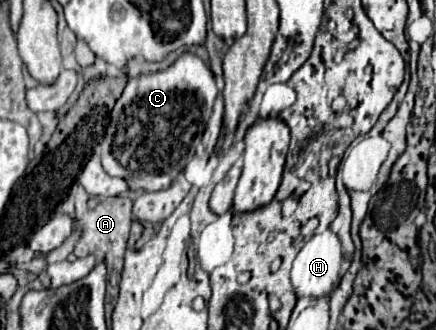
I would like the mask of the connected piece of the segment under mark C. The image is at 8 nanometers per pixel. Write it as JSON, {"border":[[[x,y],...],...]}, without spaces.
{"border":[[[190,52],[182,54],[168,70],[130,80],[124,88],[124,94],[118,98],[118,102],[112,110],[110,126],[114,126],[114,128],[106,128],[106,134],[102,140],[104,170],[110,176],[124,178],[130,184],[130,190],[152,192],[152,190],[168,188],[170,182],[194,158],[196,146],[200,144],[202,132],[212,114],[216,94],[218,94],[218,88],[216,88],[210,68],[198,56],[194,56]]]}

